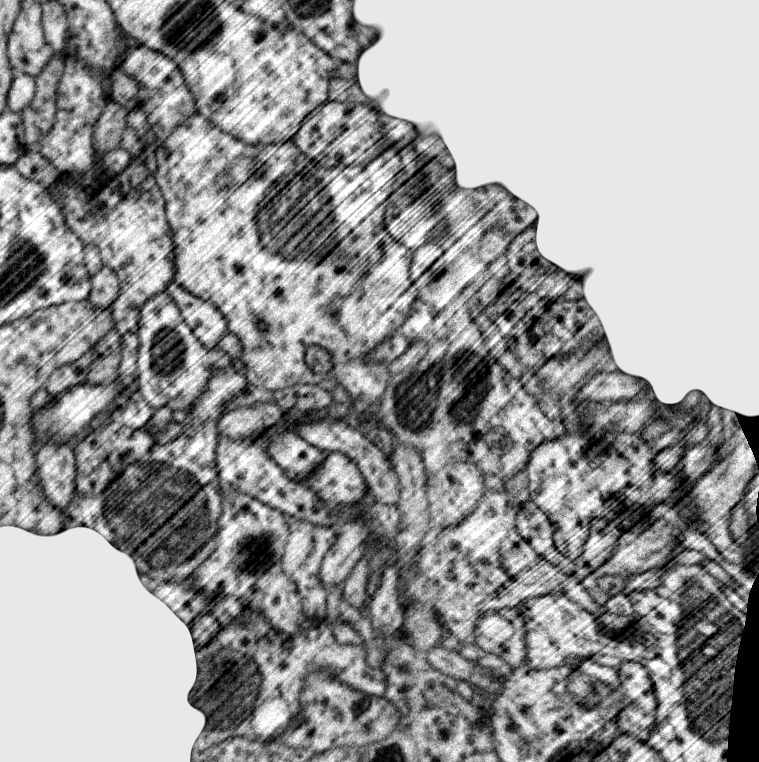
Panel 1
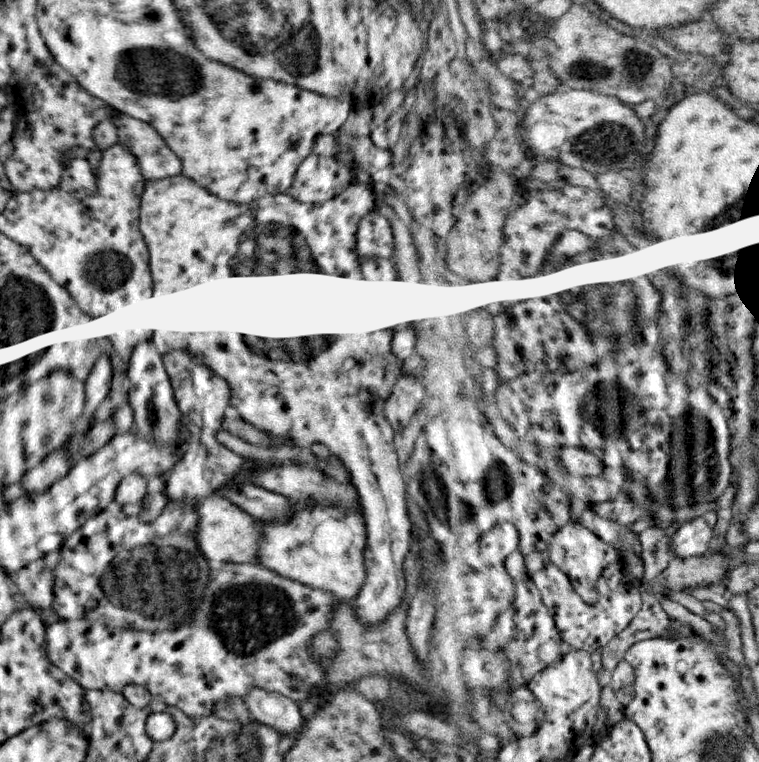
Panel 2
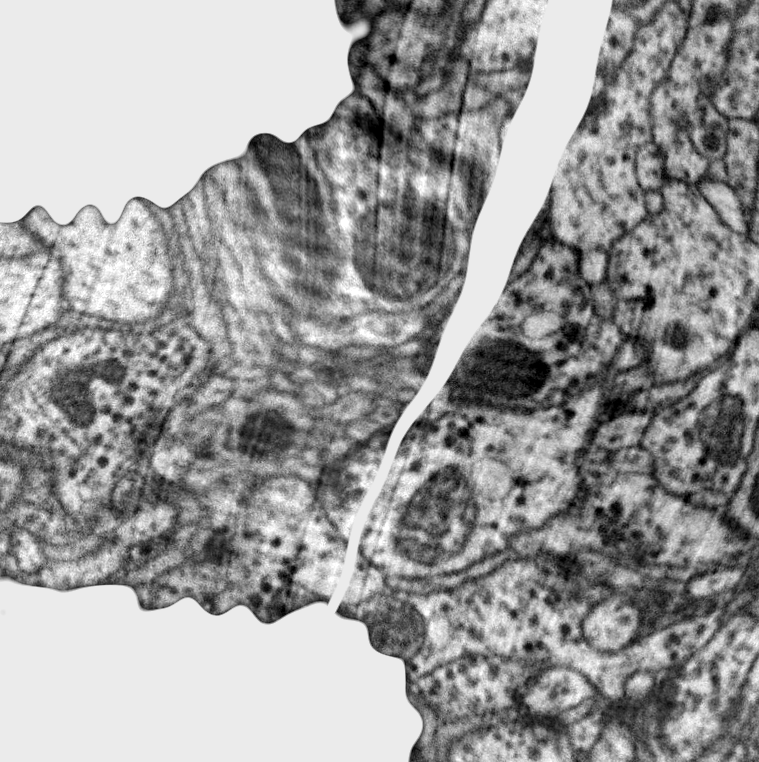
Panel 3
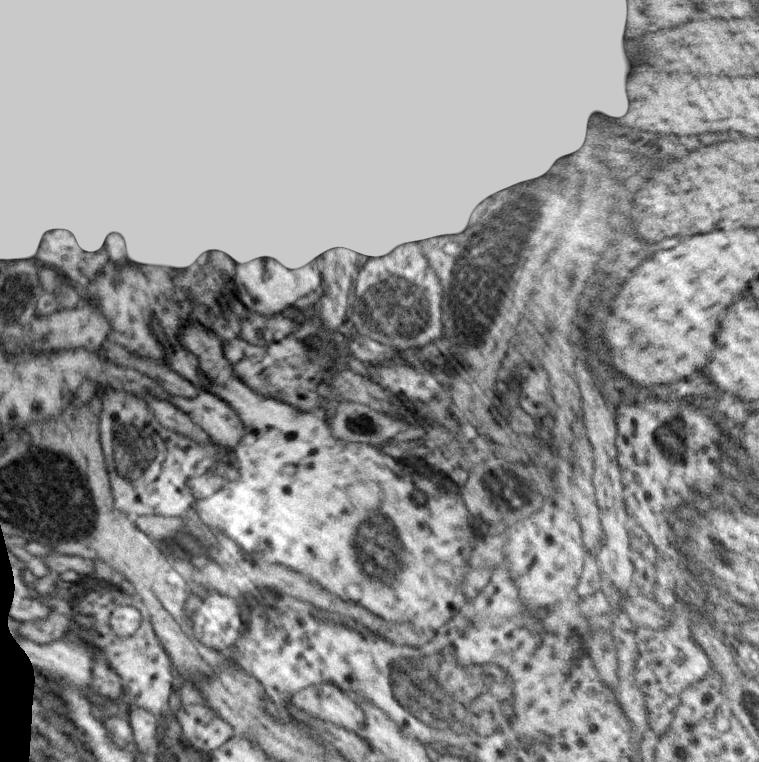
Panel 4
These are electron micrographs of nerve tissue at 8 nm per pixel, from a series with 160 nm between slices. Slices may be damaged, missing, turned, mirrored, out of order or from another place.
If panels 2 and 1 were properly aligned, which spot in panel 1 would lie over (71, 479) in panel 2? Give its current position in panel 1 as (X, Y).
(89, 392)

